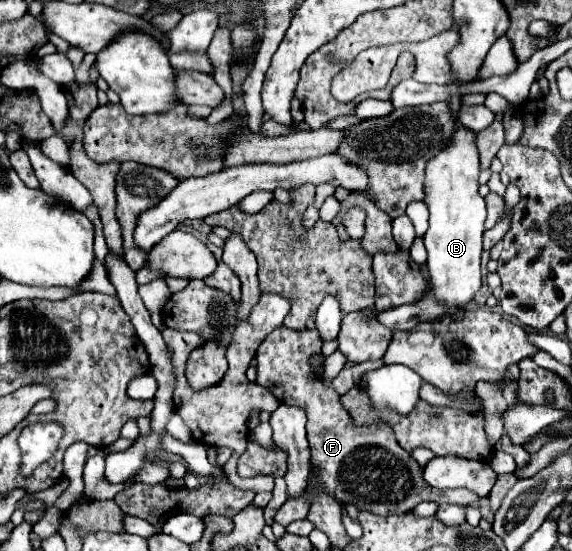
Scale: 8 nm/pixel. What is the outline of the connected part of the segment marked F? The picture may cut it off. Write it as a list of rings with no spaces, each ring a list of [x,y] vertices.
[[[285,326],[275,328],[265,340],[263,344],[257,348],[257,384],[269,388],[277,398],[281,394],[283,402],[287,404],[295,404],[295,406],[303,406],[307,410],[307,440],[309,440],[309,448],[311,448],[311,464],[313,464],[313,478],[309,480],[309,486],[303,490],[301,496],[289,496],[287,502],[279,508],[279,512],[275,514],[275,522],[289,526],[295,520],[305,520],[309,514],[309,504],[313,500],[313,494],[317,490],[325,490],[329,496],[333,496],[335,500],[339,500],[343,506],[357,506],[359,510],[367,510],[373,512],[377,516],[393,516],[393,514],[405,514],[409,510],[413,510],[417,504],[421,502],[437,502],[437,504],[465,504],[469,506],[471,502],[479,500],[479,496],[475,496],[473,492],[465,490],[465,488],[453,488],[453,490],[437,490],[429,484],[425,484],[423,478],[423,468],[419,466],[419,462],[405,452],[395,436],[393,430],[387,424],[367,424],[367,426],[359,426],[355,428],[351,424],[351,418],[347,414],[347,410],[339,404],[339,396],[333,388],[325,388],[321,384],[321,380],[315,380],[311,368],[309,368],[309,356],[321,352],[321,340],[317,336],[317,330],[291,330]]]

